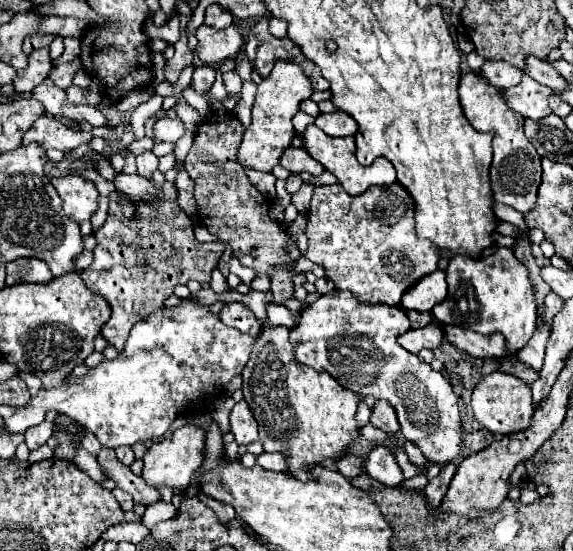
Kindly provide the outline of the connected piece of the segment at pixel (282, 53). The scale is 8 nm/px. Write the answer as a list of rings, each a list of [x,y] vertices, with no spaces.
[[[262,16],[256,26],[252,28],[254,36],[258,38],[258,52],[256,52],[256,62],[254,68],[260,72],[260,76],[268,76],[270,68],[274,66],[274,60],[290,60],[296,64],[302,64],[308,72],[308,66],[314,66],[312,62],[306,60],[302,50],[288,38],[276,38],[268,32],[268,18]]]

